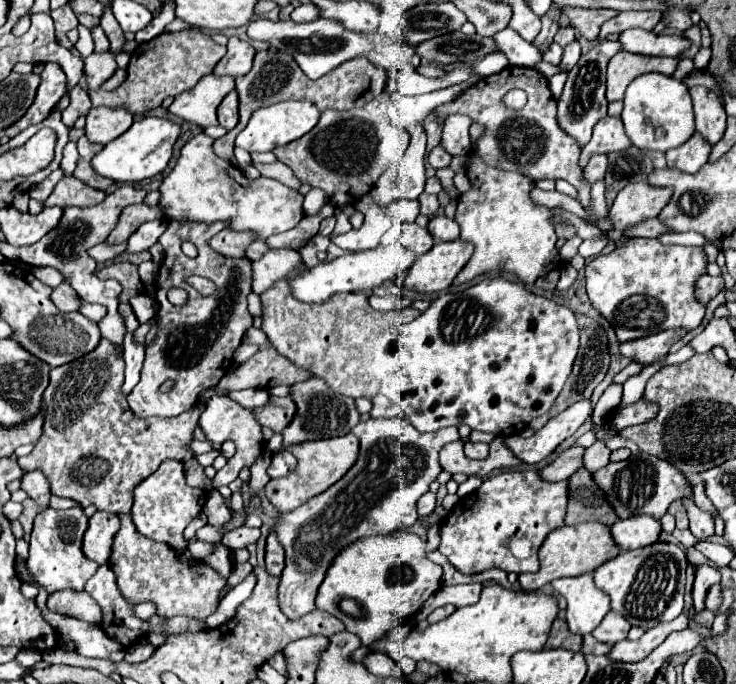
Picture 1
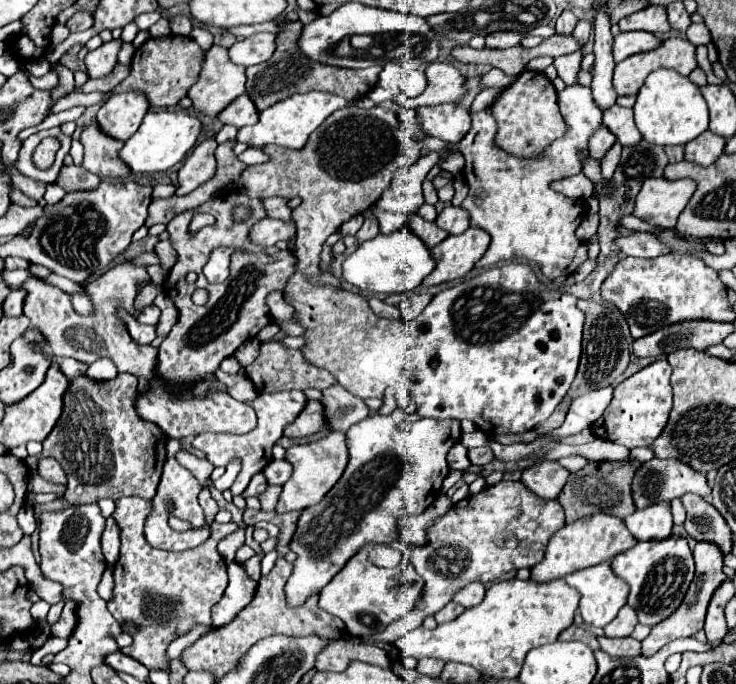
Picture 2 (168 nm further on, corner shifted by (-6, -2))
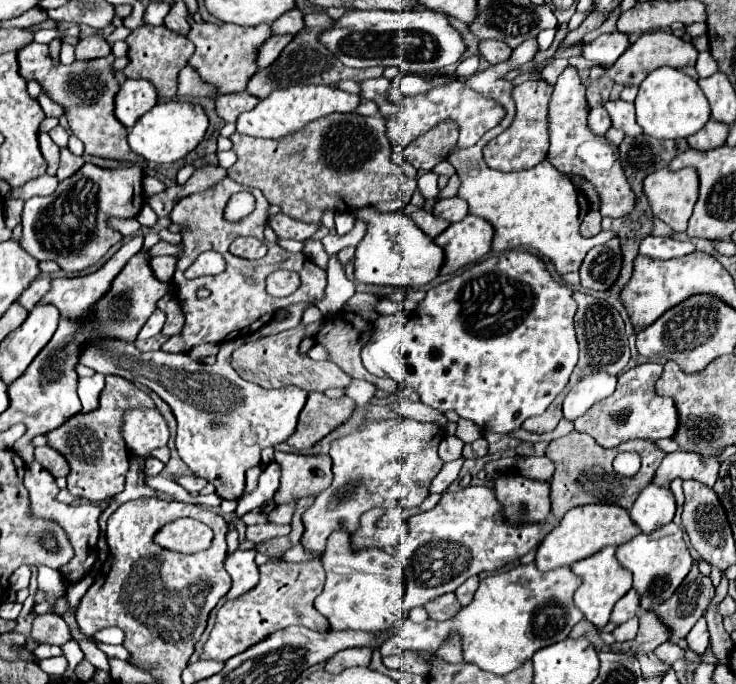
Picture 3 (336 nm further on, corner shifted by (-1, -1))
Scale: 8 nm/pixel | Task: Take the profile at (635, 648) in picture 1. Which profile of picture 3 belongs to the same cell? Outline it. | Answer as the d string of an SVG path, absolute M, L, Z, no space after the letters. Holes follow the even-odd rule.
M693 566L681 586L673 592L673 596L655 608L663 622L671 626L673 642L679 642L679 638L685 638L689 634L693 624L703 616L713 596L715 586L711 584L711 578L703 576L697 566Z

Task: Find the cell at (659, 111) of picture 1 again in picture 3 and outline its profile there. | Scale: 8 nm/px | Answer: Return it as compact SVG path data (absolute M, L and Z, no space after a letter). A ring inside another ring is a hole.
M667 66L653 70L643 80L643 84L639 86L639 94L635 98L635 108L637 108L637 122L643 128L643 132L659 140L687 138L699 132L711 118L709 102L699 84L681 70Z

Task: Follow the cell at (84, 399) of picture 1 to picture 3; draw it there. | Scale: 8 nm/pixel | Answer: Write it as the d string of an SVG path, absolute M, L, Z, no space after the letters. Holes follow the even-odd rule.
M107 376L107 384L101 392L101 406L91 414L77 414L63 426L47 434L49 446L55 446L67 462L71 462L71 474L67 476L67 490L73 496L87 498L89 502L103 502L119 494L125 486L125 474L129 470L129 452L119 436L119 422L127 406L155 406L149 394L137 388L133 382L121 376Z

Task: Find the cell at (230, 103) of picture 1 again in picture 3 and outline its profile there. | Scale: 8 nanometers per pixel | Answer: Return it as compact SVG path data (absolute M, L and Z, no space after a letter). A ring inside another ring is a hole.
M233 92L233 94L221 94L217 98L217 114L225 120L225 122L235 122L239 112L251 110L259 104L259 98L251 96L249 92Z

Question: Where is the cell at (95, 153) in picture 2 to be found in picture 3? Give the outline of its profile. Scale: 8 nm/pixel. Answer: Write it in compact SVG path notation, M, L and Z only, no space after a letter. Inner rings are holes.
M29 42L17 50L19 74L25 80L37 80L41 84L41 92L59 106L63 106L69 130L85 144L85 154L113 160L131 160L141 164L143 158L131 152L127 144L127 128L121 126L119 120L115 118L115 96L119 92L119 82L115 78L113 60L115 56L109 54L105 58L85 62L75 60L71 66L65 66L51 60L47 44Z

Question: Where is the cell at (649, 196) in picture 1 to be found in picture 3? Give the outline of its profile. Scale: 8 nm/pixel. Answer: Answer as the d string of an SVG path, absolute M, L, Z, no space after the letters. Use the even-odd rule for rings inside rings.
M665 166L645 178L643 190L651 202L655 218L661 218L675 232L687 230L689 216L699 196L697 170L681 168L673 172Z

